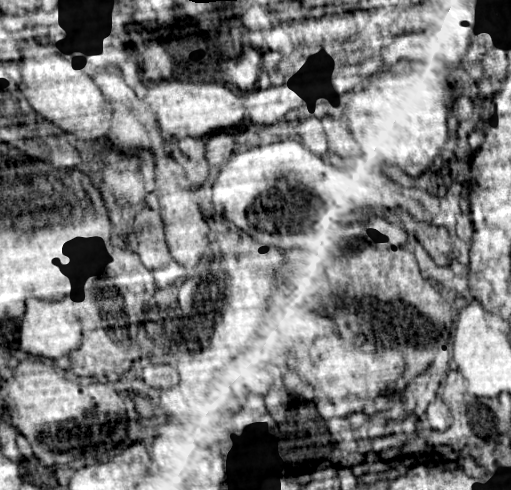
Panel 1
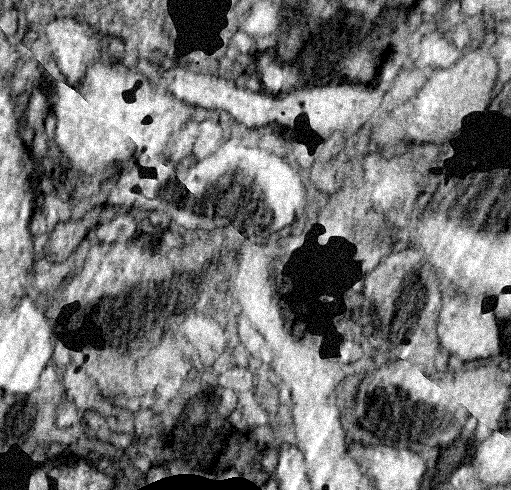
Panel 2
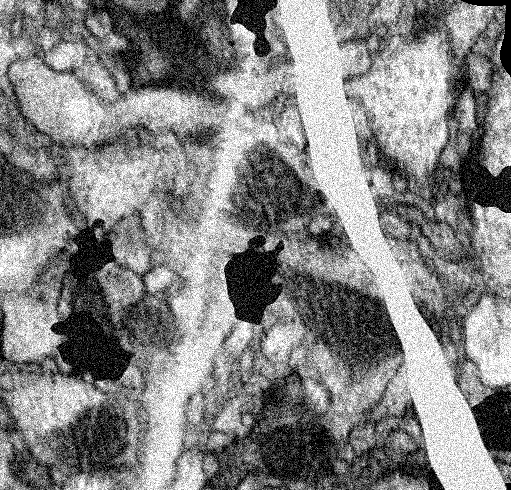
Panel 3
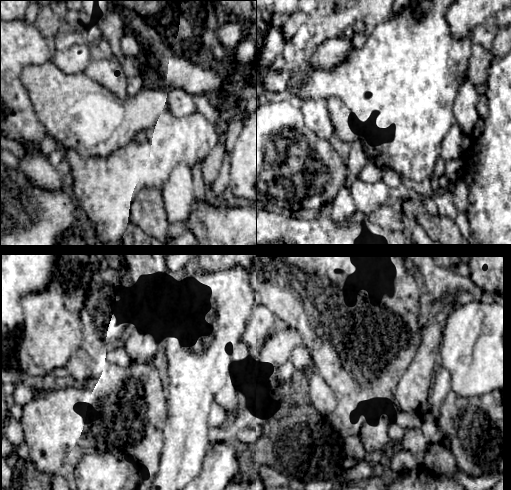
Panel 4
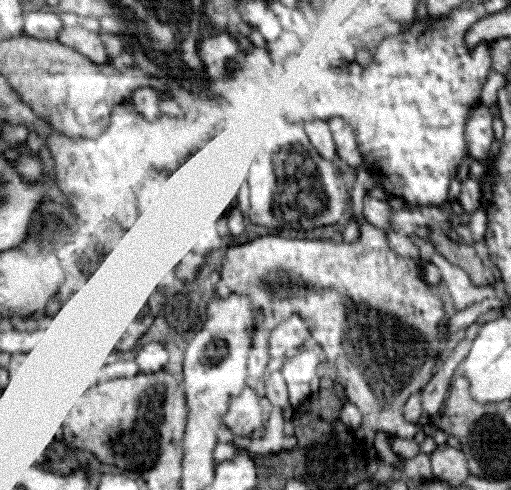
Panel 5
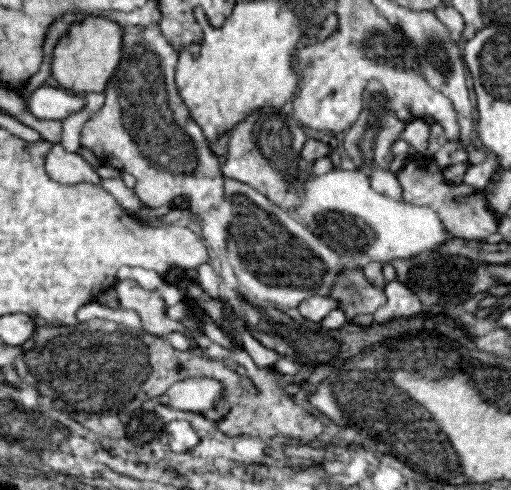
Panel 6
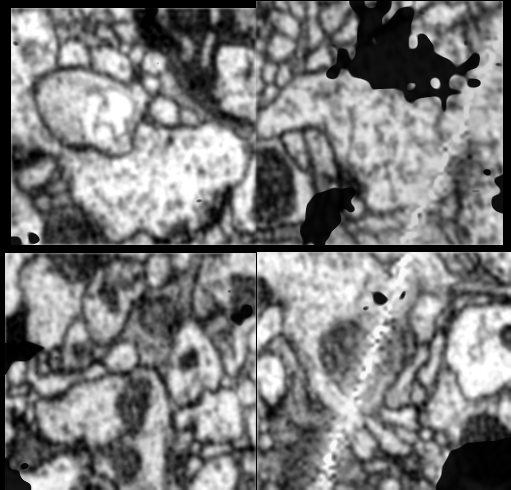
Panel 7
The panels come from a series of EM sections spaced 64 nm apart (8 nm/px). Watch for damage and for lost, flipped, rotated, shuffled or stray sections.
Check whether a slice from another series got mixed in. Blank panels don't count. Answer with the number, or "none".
6

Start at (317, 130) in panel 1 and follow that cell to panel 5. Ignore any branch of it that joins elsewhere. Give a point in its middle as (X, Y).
(319, 136)

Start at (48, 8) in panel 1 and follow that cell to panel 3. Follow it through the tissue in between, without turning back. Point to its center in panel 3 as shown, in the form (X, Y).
(31, 0)

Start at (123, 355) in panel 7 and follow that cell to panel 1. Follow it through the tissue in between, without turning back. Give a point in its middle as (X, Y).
(160, 376)

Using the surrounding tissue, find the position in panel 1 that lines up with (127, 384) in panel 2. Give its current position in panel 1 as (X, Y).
(375, 388)

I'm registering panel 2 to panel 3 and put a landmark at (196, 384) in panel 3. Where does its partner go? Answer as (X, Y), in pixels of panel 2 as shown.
(285, 379)

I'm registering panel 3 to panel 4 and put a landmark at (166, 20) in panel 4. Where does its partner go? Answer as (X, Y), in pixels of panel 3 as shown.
(156, 15)

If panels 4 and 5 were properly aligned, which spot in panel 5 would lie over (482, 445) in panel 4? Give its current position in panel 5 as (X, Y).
(495, 449)

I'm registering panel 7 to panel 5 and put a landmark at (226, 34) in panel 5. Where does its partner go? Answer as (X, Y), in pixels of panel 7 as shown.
(242, 46)

